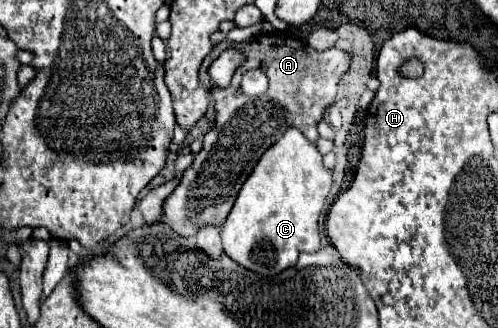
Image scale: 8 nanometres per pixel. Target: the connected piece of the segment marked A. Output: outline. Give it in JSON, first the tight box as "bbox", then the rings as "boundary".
{"bbox":[161,34,352,238],"boundary":[[[261,34],[253,42],[245,44],[233,44],[223,40],[201,64],[199,78],[205,86],[213,88],[213,82],[209,78],[209,66],[227,48],[235,48],[245,56],[241,66],[237,68],[239,76],[247,70],[263,70],[269,78],[269,88],[261,98],[245,96],[241,92],[241,82],[231,82],[227,88],[211,90],[217,110],[215,126],[205,134],[203,150],[195,154],[195,160],[183,172],[179,186],[163,204],[161,222],[169,224],[177,234],[185,238],[195,236],[195,232],[203,224],[221,226],[223,220],[227,220],[239,188],[253,172],[263,152],[271,144],[275,144],[287,128],[295,126],[307,136],[307,140],[317,142],[317,124],[325,116],[327,108],[333,104],[337,94],[337,82],[349,70],[352,59],[348,52],[335,47],[325,52],[311,50],[309,46],[301,44],[291,36]]]}

